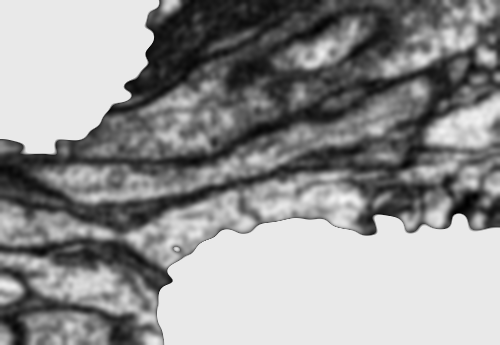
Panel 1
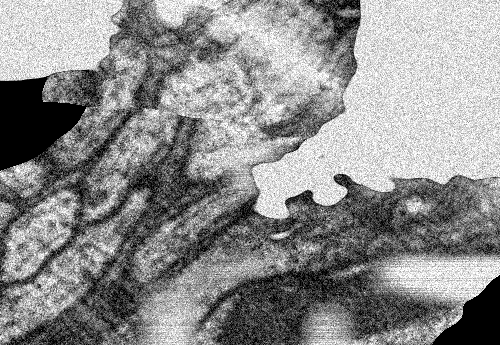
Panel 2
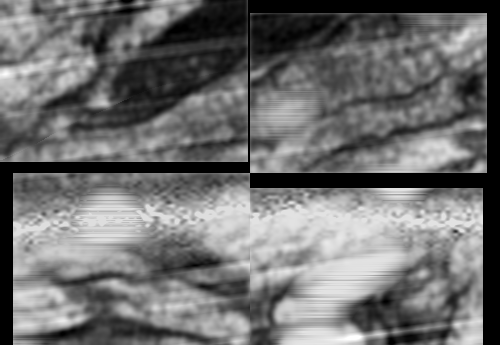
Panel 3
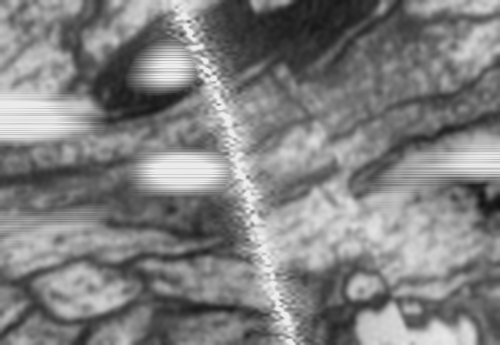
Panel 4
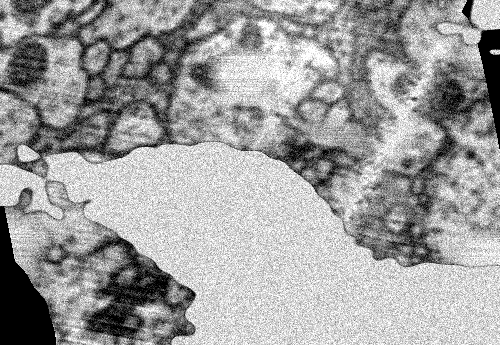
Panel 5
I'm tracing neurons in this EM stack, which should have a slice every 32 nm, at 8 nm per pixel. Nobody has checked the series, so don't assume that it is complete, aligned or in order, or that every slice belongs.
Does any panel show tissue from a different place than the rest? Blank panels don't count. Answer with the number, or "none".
5

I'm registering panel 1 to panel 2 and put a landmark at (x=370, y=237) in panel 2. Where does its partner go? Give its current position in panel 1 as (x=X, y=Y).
(x=267, y=58)

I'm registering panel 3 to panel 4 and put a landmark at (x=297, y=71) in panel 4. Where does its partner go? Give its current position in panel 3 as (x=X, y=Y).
(x=288, y=50)

